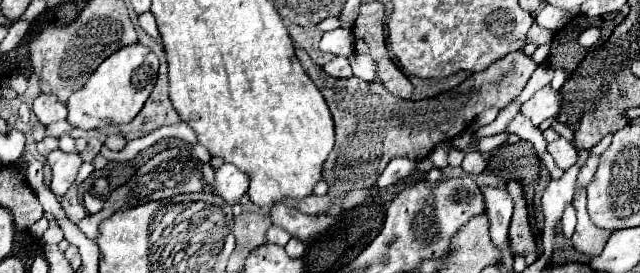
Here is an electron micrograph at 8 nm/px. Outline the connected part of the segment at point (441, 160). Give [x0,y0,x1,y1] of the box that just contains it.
[431,142,451,168]

